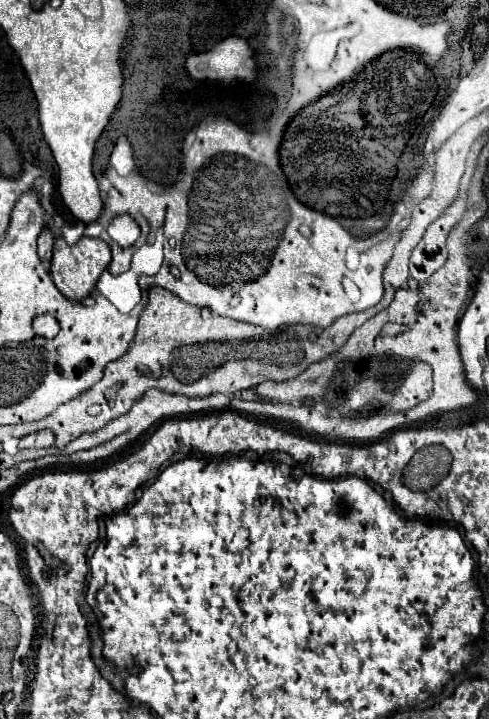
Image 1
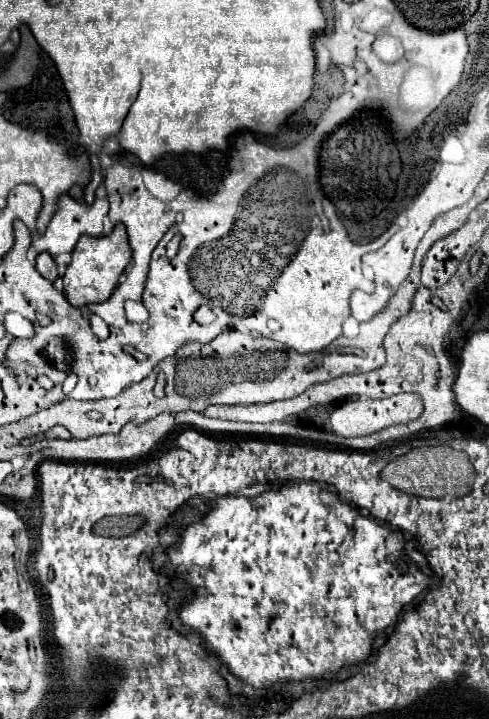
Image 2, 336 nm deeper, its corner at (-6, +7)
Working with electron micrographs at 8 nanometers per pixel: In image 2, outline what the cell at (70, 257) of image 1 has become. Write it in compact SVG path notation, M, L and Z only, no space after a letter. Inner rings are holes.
M116 224L108 236L82 236L72 250L72 260L66 268L64 294L72 306L84 306L92 302L106 302L114 292L120 274L132 260L132 250L128 244L128 234L122 224Z

